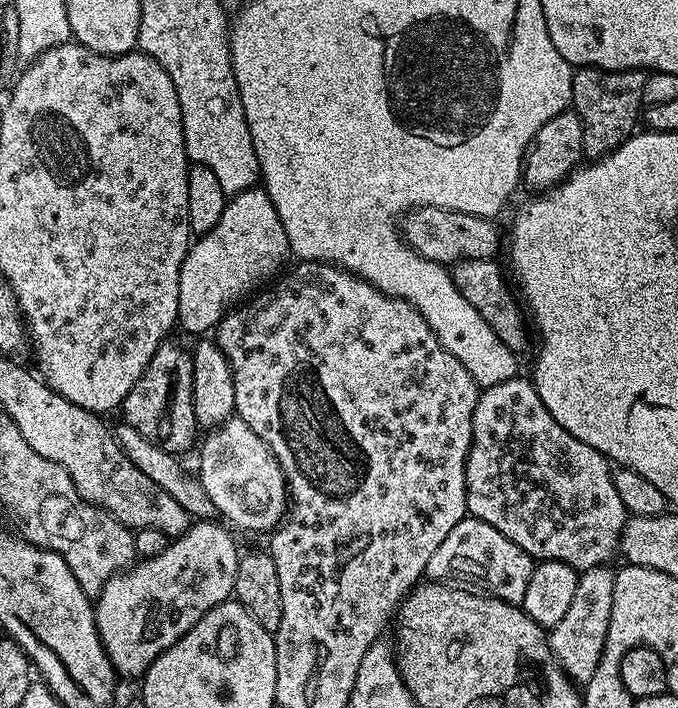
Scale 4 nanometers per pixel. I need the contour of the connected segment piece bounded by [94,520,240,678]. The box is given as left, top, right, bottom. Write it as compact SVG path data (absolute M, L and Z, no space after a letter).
M216 520L193 523L182 536L175 537L169 543L166 551L141 559L121 575L111 576L100 595L95 597L96 629L112 667L121 677L143 677L158 654L174 646L174 642L185 636L211 608L224 603L233 595L232 587L240 556L227 530L229 531L223 523Z

